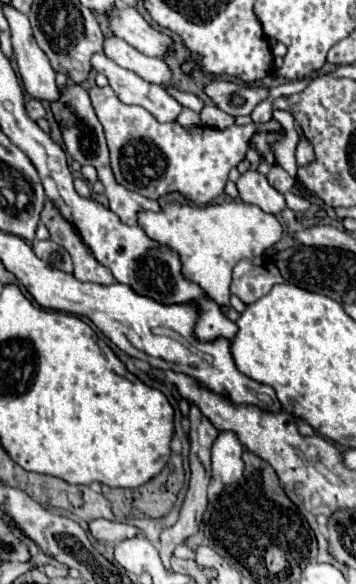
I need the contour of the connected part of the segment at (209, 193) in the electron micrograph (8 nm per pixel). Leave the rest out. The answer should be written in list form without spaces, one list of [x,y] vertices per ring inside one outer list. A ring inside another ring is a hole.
[[[92,87],[90,99],[100,123],[104,125],[110,165],[116,181],[128,191],[140,193],[148,199],[180,193],[190,203],[210,203],[224,193],[228,171],[246,159],[248,141],[254,131],[260,129],[256,123],[232,125],[228,129],[212,129],[202,125],[182,127],[176,121],[158,123],[144,107],[120,103],[110,87]]]

